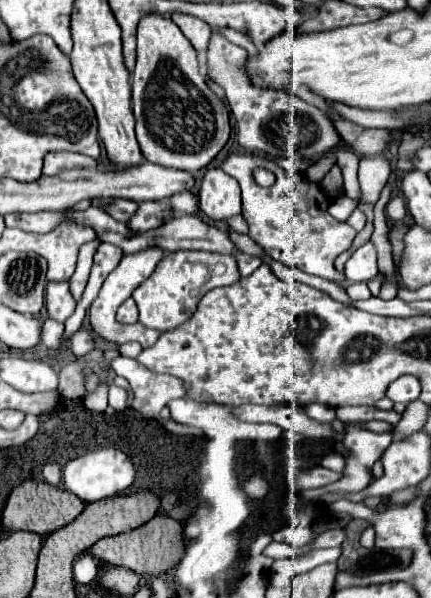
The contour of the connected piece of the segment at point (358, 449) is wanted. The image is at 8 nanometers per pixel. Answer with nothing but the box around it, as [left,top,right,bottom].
[329,425,391,491]

